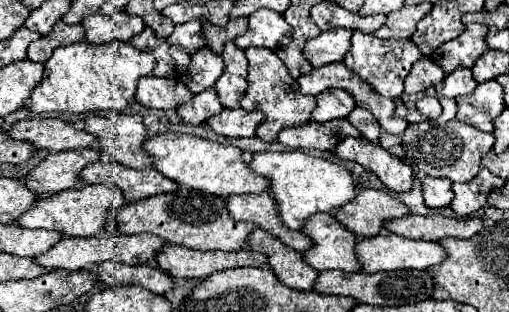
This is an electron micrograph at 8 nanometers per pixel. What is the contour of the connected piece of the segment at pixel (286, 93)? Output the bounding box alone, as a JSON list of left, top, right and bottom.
[240,48,316,142]

